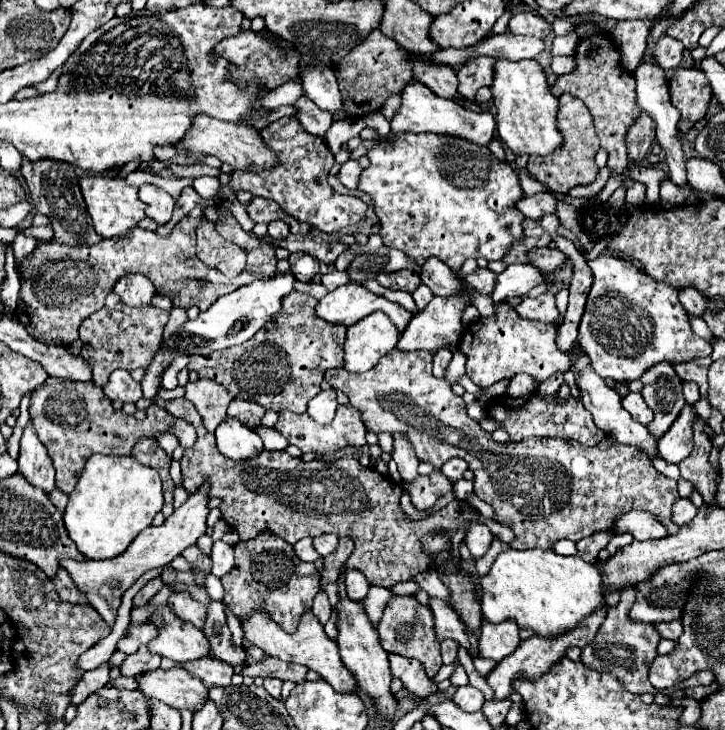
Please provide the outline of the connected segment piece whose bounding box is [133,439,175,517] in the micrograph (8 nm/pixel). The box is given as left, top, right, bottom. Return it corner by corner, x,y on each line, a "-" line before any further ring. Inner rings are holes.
141,439
135,449
133,449
133,457
139,463
145,463
147,467
153,467
159,471
159,477
163,481
163,495
165,495
165,505
163,505
163,515
169,517
173,513
173,489
175,483
169,477
169,457
165,455
165,451
159,447
159,443
155,439

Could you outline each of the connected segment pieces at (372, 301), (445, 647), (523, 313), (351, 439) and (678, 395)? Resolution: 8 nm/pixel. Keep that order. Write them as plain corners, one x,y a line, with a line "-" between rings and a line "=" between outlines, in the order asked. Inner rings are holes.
347,283
347,285
337,287
335,291
327,293
319,301
315,313
329,323
349,327
379,309
385,311
393,319
393,323
397,325
399,331
405,331
409,319
413,317
401,305
391,303
385,297
371,293
369,289
365,289
363,285
357,285
357,283
=
445,639
441,643
441,657
443,657
445,665
449,665
449,663
455,661
455,657
457,657
457,643
453,639
=
543,293
537,299
523,299
519,305
513,307
521,319
535,319
543,323
553,323
561,321
561,315
555,307
555,297
549,293
=
339,405
337,407
337,415
333,419
331,425
317,425
307,413
287,413
287,411
281,411
279,413
279,421
275,425
277,431
281,431
281,435
291,443
291,445
297,445
303,453
315,453
317,457
327,457
327,455
333,455
335,451
343,449
343,447
363,447
367,441
365,441
365,425
361,423
361,411
357,411
355,407
351,405
=
657,363
655,367
649,367
645,375
641,375
641,381
641,395
655,413
655,419
647,425
647,429
659,439
671,427
685,405
681,379
675,373
673,363

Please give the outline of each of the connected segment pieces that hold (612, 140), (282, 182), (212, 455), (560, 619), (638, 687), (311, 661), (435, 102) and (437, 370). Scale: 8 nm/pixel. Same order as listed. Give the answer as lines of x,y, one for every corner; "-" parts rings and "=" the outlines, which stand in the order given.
599,29
579,41
573,59
575,69
567,75
557,77
557,81
551,85
551,93
555,97
561,97
561,93
571,93
587,105
595,121
595,131
601,139
601,149
609,153
607,167
611,169
611,173
625,173
629,169
625,131
629,131
629,127
637,121
637,115
641,115
641,109
635,103
633,73
621,67
621,51
617,43
613,43
613,39
=
283,117
269,123
267,127
261,129
261,135
265,143
277,153
279,165
271,171
261,171
261,173
233,171
231,181
227,183
227,187
233,193
249,191
251,195
273,199
275,203
279,203
279,207
285,213
289,213
291,217
303,223
311,223
313,227
317,227
327,235
339,233
347,227
355,227
365,219
365,213
367,213
365,201
353,195
339,195
327,183
327,175
335,163
335,157
325,145
323,137
307,133
301,121
295,117
=
179,397
167,401
165,409
191,423
197,431
197,443
181,457
181,473
187,491
193,493
199,485
209,481
209,495
223,499
223,519
237,529
241,541
249,541
259,533
273,533
287,543
297,543
303,537
335,533
355,543
347,567
359,569
371,585
393,587
433,569
433,557
423,551
421,537
441,531
451,543
451,537
461,525
473,525
467,521
469,517
479,517
473,505
455,499
429,517
413,521
399,505
401,487
373,467
363,467
353,457
303,463
301,459
293,459
287,451
263,451
251,461
231,461
217,451
215,433
205,431
203,419
197,415
193,403
=
509,549
495,559
491,571
479,579
479,585
483,589
481,609
489,623
513,619
519,629
531,629
545,639
555,639
577,629
595,609
607,605
601,573
577,555
563,557
553,549
=
625,585
621,589
621,599
615,607
607,609
607,617
603,625
599,627
593,643
589,643
583,653
581,661
587,667
593,667
595,671
609,673
617,677
617,681
631,693
653,693
657,695
659,691
649,683
649,665
657,657
657,645
661,637
657,637
657,629
651,623
641,623
629,617
629,609
633,605
633,599
637,595
637,585
=
255,611
253,615
249,615
249,619
243,619
243,633
251,645
261,647
271,657
277,657
277,659
289,661
289,663
299,663
299,665
305,665
305,667
317,671
339,693
353,691
357,685
355,677
349,673
349,669
343,665
343,661
339,657
337,643
325,635
323,625
311,611
301,615
301,623
293,635
289,635
287,631
281,631
281,627
277,627
277,623
273,623
273,619
269,619
269,615
265,615
265,611
=
411,81
403,93
401,93
401,111
393,117
391,121
391,131
393,133
435,133
435,135
449,135
449,137
457,137
457,139
469,139
471,143
477,143
481,147
487,147
493,137
495,137
495,119
489,111
485,113
473,113
469,109
463,109
461,105
449,101
449,99
441,99
437,95
433,95
433,91
429,91
429,87
425,87
423,83
=
447,349
437,351
435,357
433,357
433,375
435,377
443,377
449,361
451,361
451,351
447,351

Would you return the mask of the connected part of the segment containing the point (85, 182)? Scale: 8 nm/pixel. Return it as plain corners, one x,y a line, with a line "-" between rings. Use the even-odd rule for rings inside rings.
83,177
79,179
87,211
93,219
95,231
101,237
125,237
141,219
145,219
145,203
137,197
137,187
127,185
123,179
113,177

